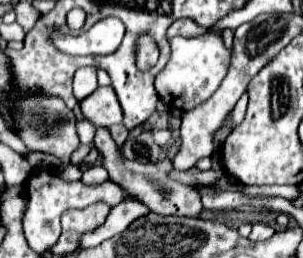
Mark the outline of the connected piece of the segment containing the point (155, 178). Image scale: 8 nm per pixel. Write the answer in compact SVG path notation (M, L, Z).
M96 128L94 144L100 150L100 156L104 160L104 168L108 170L110 178L116 184L120 184L126 194L134 196L138 202L148 206L152 212L162 214L162 216L198 216L202 212L202 202L200 202L200 196L194 194L194 188L168 178L168 170L172 168L170 160L162 160L158 164L142 164L142 162L124 160L120 156L120 150L118 150L116 142L112 140L108 128Z

